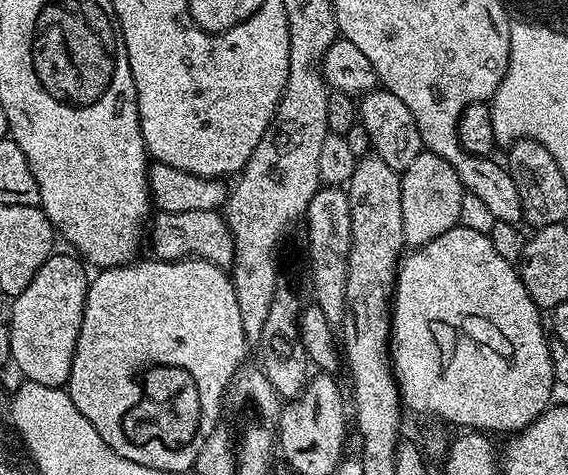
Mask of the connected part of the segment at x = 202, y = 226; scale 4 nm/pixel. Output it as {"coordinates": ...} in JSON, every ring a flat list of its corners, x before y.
{"coordinates":[[158,211,148,225,147,244,153,247,152,255,158,260,206,260,226,270,233,266,232,232,220,211]]}

